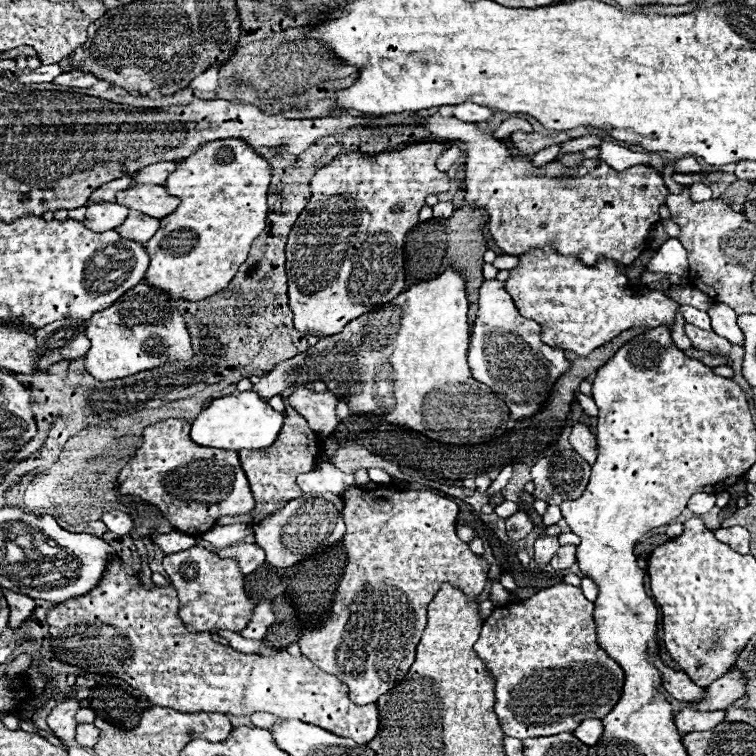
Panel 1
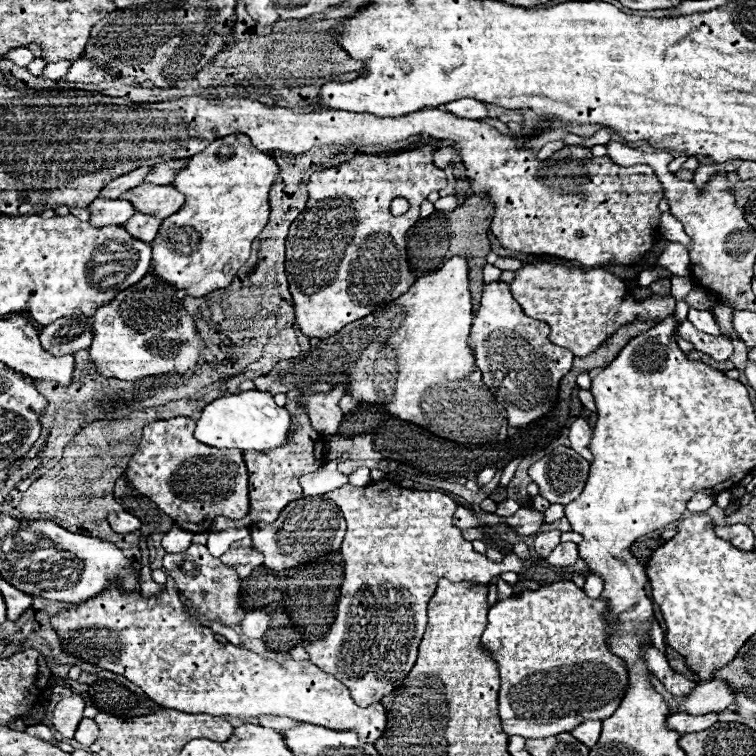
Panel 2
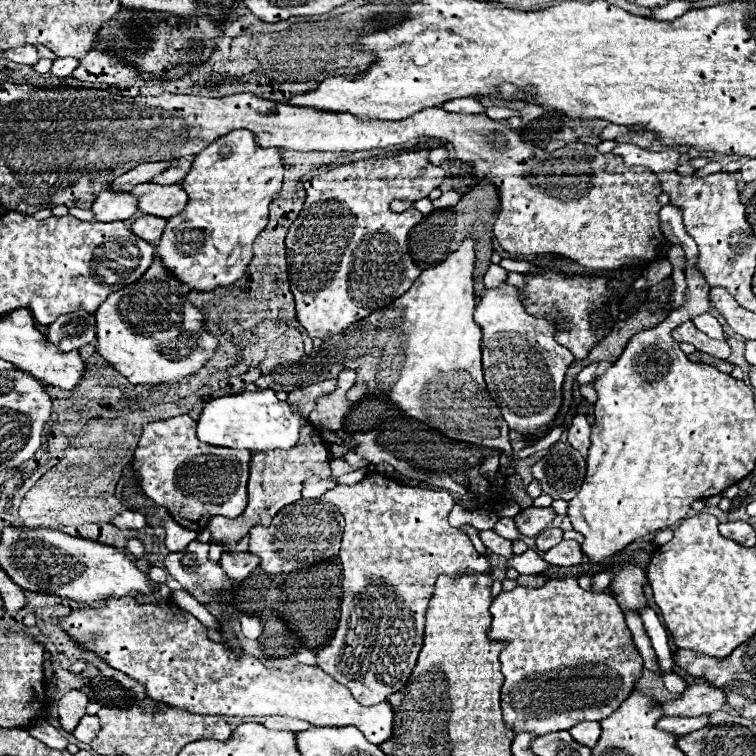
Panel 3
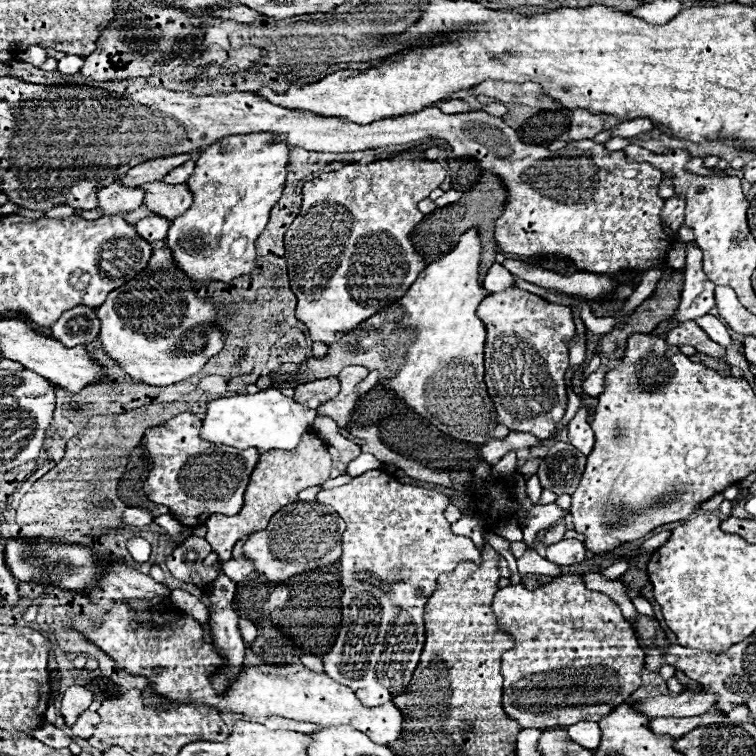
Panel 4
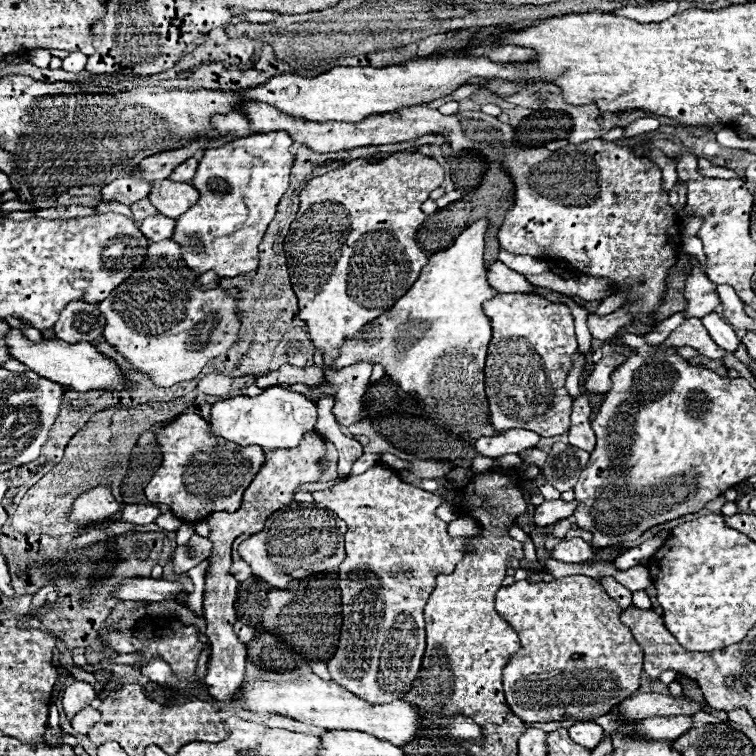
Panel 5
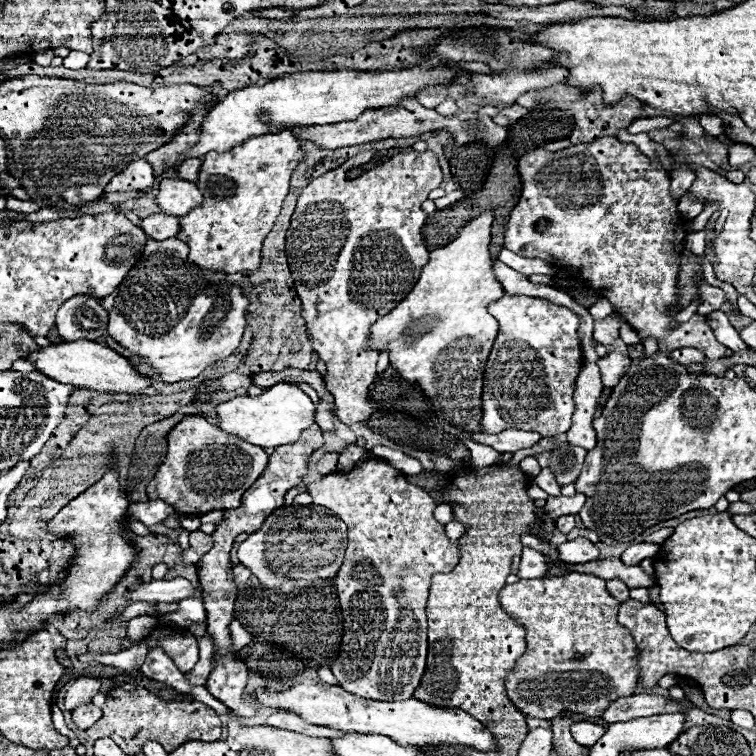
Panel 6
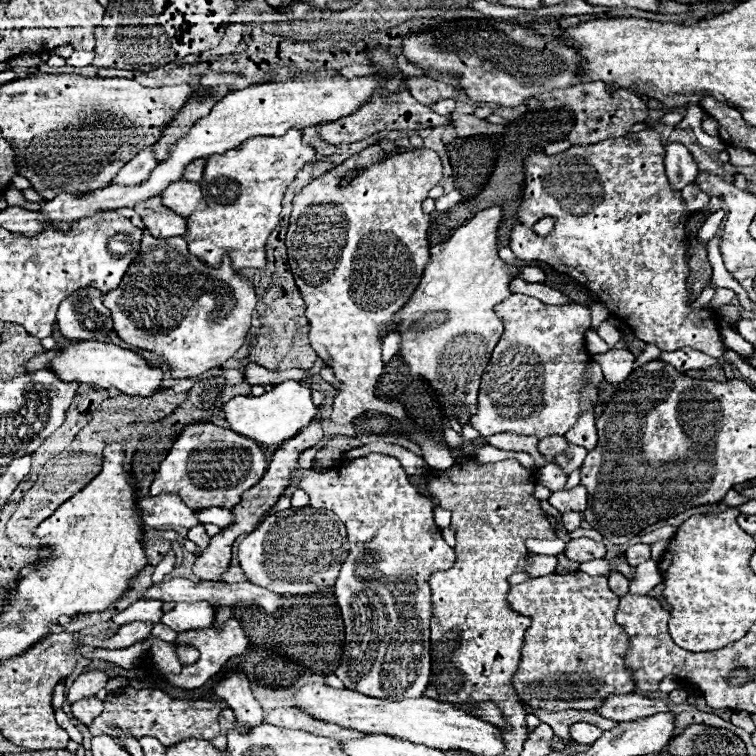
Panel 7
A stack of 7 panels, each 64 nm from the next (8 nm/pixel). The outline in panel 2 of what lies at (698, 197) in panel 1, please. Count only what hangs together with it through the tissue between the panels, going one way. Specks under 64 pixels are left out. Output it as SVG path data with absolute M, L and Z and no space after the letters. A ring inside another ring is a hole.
M706 165L706 166L699 166L694 171L694 183L698 188L702 188L704 185L704 182L706 182L710 176L714 175L716 173L715 169L713 168L713 165Z

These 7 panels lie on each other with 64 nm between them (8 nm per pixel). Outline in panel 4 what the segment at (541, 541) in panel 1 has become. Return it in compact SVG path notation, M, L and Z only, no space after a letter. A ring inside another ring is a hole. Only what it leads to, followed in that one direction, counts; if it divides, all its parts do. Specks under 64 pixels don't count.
M558 524L558 526L548 528L548 532L546 532L546 534L544 534L544 538L542 538L542 544L546 544L546 546L556 544L558 540L562 540L562 538L564 538L564 532L566 532L566 526L564 526L564 524Z

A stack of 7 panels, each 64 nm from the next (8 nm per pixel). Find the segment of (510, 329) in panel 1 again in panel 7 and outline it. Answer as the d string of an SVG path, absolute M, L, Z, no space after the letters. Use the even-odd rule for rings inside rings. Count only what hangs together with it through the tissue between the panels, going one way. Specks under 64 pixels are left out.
M512 294L496 306L496 314L504 320L504 334L492 352L486 372L482 374L476 414L470 418L470 424L482 436L502 432L536 436L538 440L546 436L564 436L576 424L578 416L586 410L594 410L588 406L596 406L598 402L598 390L584 378L586 366L590 364L590 354L584 344L584 332L590 328L590 308L580 302L548 306L532 296Z

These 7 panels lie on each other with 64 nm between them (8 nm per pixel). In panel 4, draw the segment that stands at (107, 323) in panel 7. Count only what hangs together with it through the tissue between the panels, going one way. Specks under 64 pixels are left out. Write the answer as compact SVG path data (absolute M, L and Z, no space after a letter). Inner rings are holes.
M78 304L66 310L58 318L58 322L52 324L52 338L72 348L78 344L88 344L94 338L98 338L98 330L100 330L100 318L96 316L96 310Z

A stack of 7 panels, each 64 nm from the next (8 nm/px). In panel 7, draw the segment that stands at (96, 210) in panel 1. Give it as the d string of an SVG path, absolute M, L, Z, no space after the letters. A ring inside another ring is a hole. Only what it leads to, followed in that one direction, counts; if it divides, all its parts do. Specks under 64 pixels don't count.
M154 144L140 150L118 174L112 182L116 184L138 184L144 182L150 176L150 170L154 170L156 158L154 158Z

